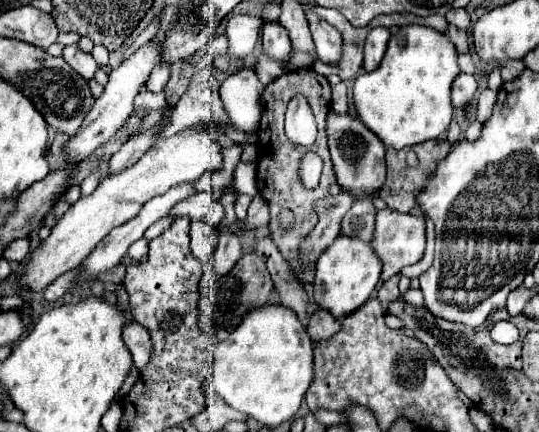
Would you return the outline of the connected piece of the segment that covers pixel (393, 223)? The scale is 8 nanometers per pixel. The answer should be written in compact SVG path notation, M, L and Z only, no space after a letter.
M391 209L377 211L371 247L373 247L373 251L379 255L379 259L383 263L381 281L391 279L403 267L413 265L423 257L423 253L425 253L425 219L415 217L415 215L407 215L407 213L399 213L399 211L391 211Z

